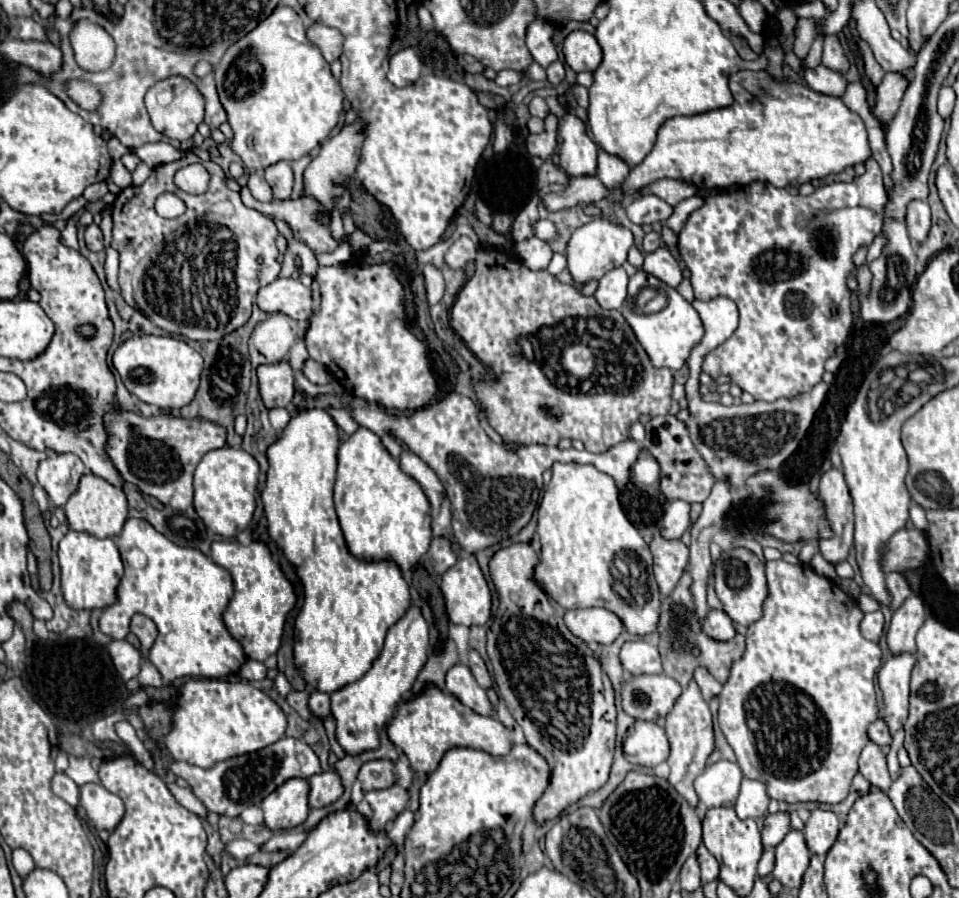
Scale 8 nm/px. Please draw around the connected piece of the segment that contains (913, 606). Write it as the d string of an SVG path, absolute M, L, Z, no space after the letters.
M910 596L894 614L886 632L886 642L892 654L916 652L914 636L924 624L924 604L918 596Z

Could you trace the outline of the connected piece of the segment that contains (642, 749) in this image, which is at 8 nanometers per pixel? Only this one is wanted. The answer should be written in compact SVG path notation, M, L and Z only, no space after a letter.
M634 722L624 738L624 754L632 764L656 766L670 754L664 728L654 722Z

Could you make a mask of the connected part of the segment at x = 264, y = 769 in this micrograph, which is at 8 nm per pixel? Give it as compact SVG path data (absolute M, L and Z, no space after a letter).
M288 736L280 738L278 742L258 752L236 756L226 762L218 762L210 770L186 764L186 762L174 762L170 770L190 784L194 796L206 806L208 812L226 814L226 816L240 816L244 808L258 806L270 792L274 792L278 786L282 786L290 778L310 778L322 772L314 750L306 742L298 738L288 738Z

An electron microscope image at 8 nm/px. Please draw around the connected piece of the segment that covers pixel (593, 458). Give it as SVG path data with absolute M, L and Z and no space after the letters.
M458 392L432 402L412 414L390 416L378 404L354 398L352 402L354 420L376 432L378 436L394 432L414 454L418 454L440 478L446 488L446 496L452 504L452 530L460 548L468 554L476 554L484 548L500 544L510 536L516 536L532 518L540 490L542 474L556 460L558 462L590 462L600 472L610 474L618 486L630 484L630 466L636 462L642 446L638 442L620 442L604 454L578 452L574 448L560 450L556 446L524 446L510 450L502 444L492 442L478 422L476 404Z

